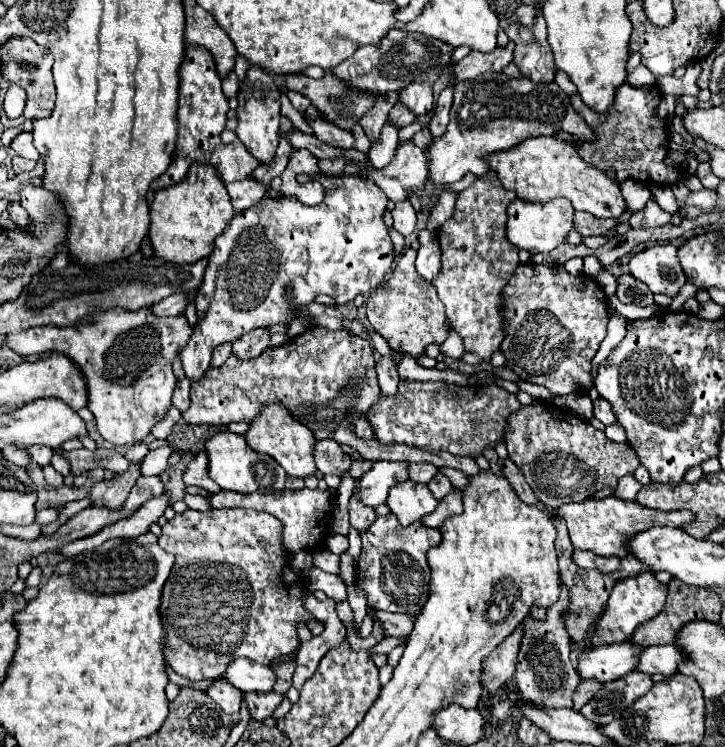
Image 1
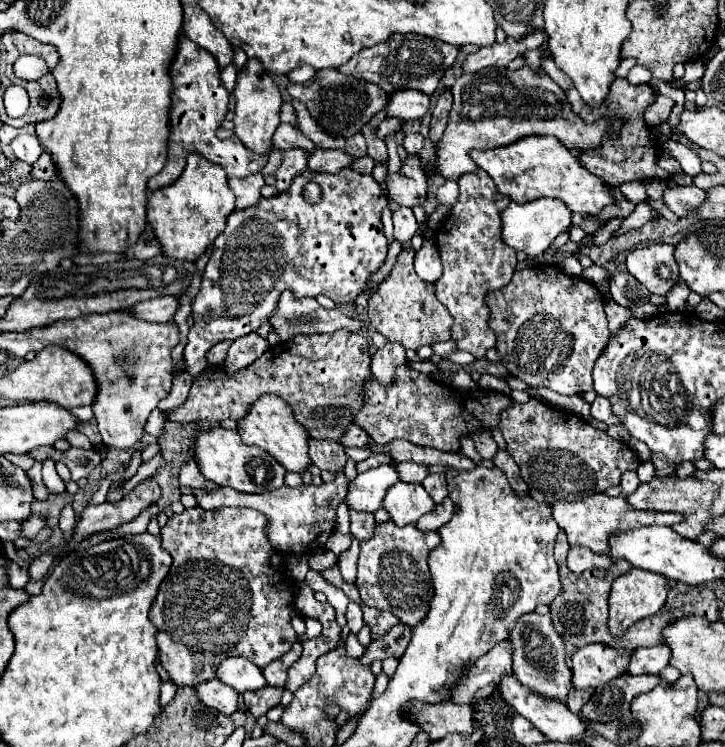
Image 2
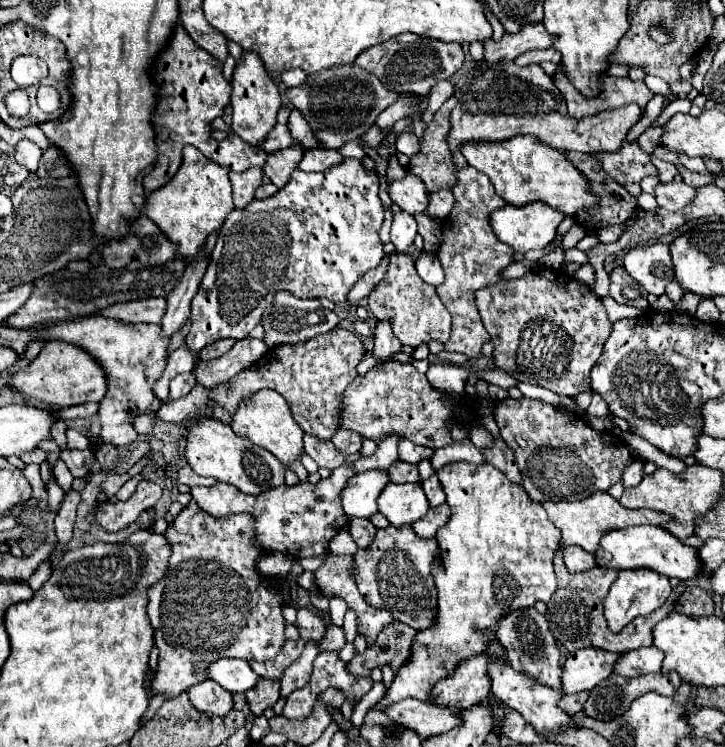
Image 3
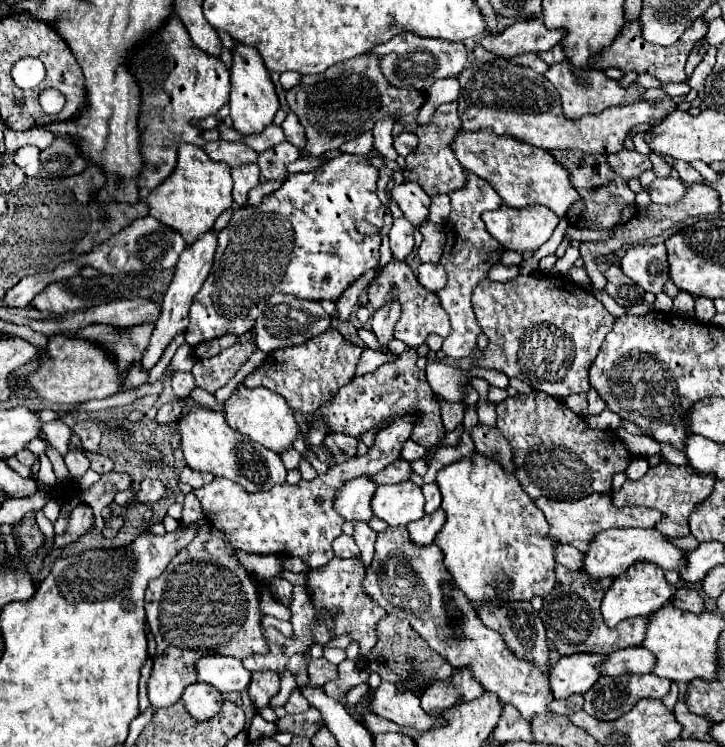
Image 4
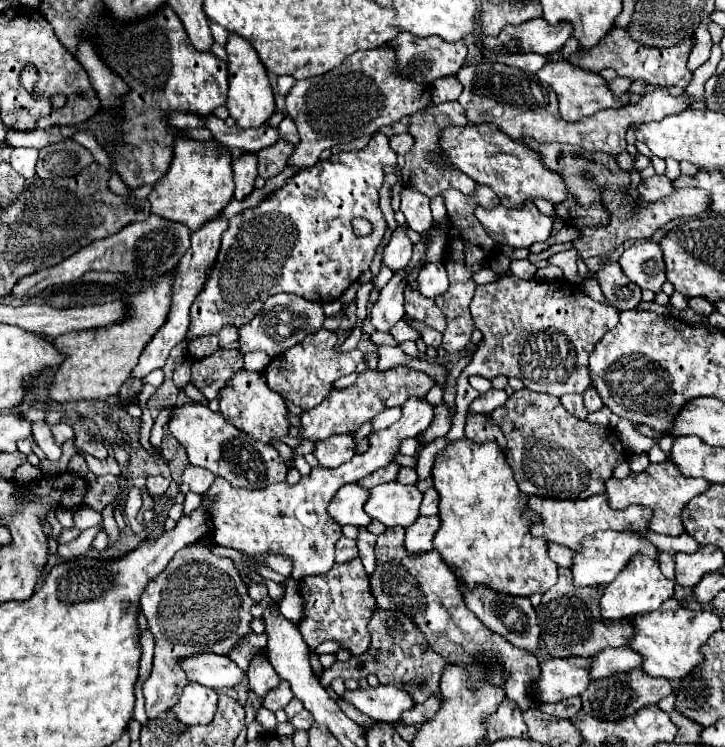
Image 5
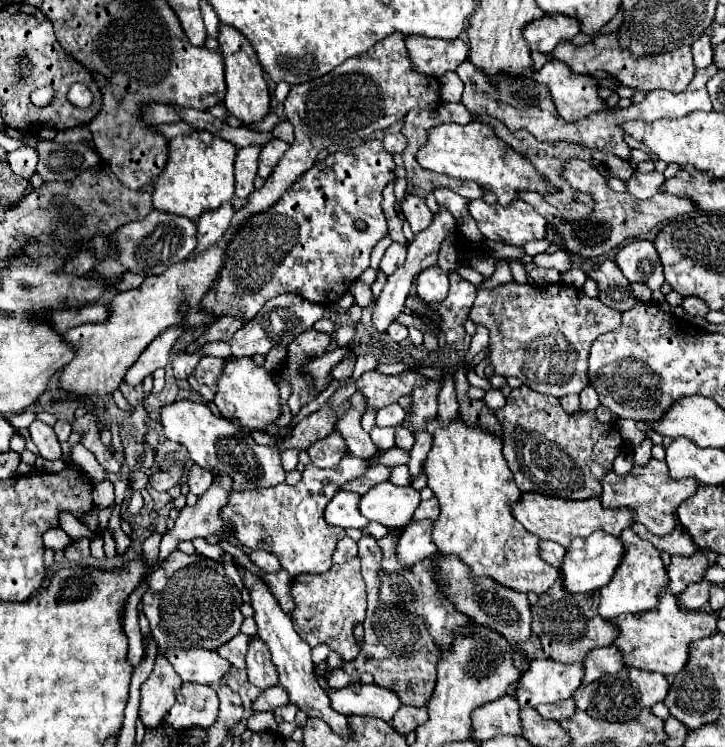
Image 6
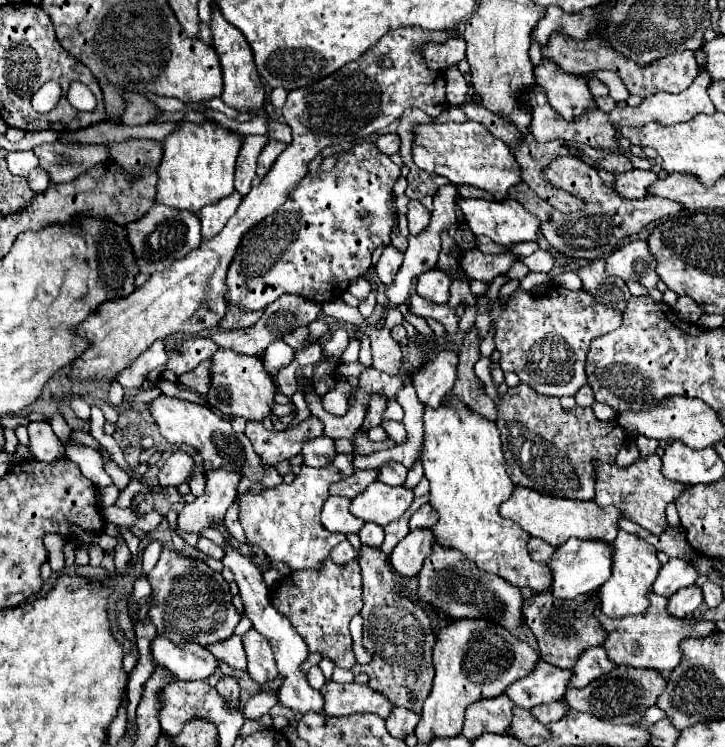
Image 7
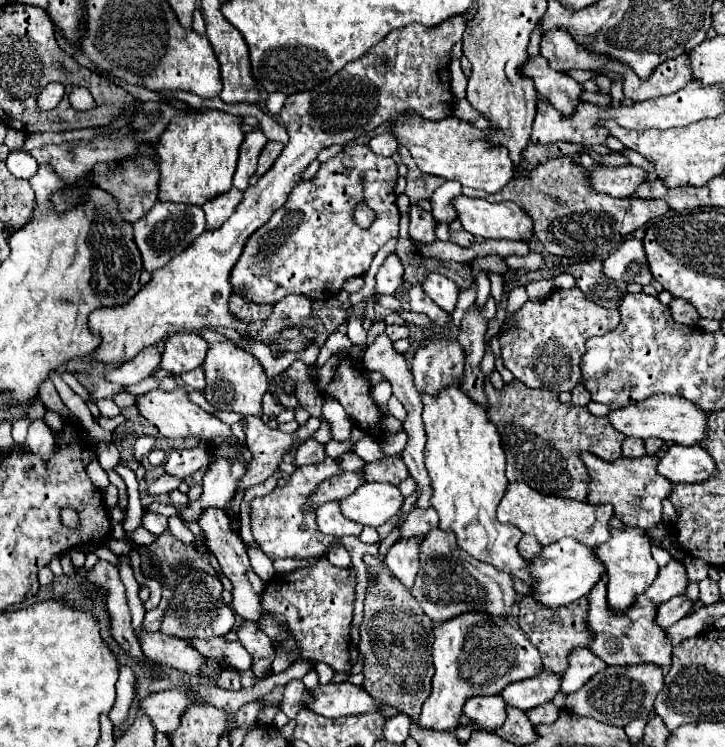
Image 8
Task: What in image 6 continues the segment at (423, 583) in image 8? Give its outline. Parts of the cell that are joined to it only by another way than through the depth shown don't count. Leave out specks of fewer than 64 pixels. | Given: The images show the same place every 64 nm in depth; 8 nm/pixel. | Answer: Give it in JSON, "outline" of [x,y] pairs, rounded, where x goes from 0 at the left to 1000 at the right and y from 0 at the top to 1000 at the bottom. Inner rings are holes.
{"outline":[[[604,742],[601,752],[604,752],[601,766],[610,774],[612,793],[618,795],[618,801],[629,809],[629,814],[634,819],[646,822],[651,830],[657,830],[657,835],[665,835],[670,841],[690,846],[690,851],[695,851],[698,857],[706,857],[709,862],[731,857],[734,819],[731,819],[731,806],[728,806],[726,795],[695,787],[676,774],[657,774],[654,768],[648,768],[646,758],[637,755],[637,750],[632,750],[629,744],[607,744]]]}

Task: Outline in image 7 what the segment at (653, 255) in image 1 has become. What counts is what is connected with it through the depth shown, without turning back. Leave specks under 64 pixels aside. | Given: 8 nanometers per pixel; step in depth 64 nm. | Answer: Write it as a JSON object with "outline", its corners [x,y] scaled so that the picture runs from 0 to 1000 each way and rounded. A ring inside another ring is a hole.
{"outline":[[[872,321],[836,345],[839,367],[855,369],[863,378],[877,375],[888,380],[894,388],[905,386],[910,369],[905,364],[905,348],[897,340],[891,321]]]}

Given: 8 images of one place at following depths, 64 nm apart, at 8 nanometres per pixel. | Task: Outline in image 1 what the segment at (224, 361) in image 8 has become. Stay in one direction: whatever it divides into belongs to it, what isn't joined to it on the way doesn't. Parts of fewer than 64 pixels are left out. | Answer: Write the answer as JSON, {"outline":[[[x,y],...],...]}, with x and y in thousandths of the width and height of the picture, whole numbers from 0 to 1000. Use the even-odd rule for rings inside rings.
{"outline":[[[370,541],[353,562],[345,565],[345,576],[339,578],[342,594],[361,608],[375,610],[400,640],[417,640],[422,643],[425,637],[436,635],[436,618],[433,618],[433,597],[436,586],[430,578],[417,570],[411,562],[406,562],[386,541]]]}

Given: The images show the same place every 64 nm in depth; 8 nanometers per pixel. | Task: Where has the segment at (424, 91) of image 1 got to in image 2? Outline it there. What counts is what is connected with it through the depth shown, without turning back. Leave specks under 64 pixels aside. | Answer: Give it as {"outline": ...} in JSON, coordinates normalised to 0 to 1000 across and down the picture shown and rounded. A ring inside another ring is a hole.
{"outline":[[[574,120],[543,123],[535,139],[535,155],[546,155],[546,158],[585,155],[590,147],[593,147],[593,129]]]}

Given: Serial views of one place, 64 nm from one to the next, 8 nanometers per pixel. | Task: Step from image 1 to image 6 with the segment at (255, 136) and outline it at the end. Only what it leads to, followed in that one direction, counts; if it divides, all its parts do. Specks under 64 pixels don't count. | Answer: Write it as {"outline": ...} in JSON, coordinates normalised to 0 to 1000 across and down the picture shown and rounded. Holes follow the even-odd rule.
{"outline":[[[303,32],[303,70],[312,86],[312,131],[309,131],[309,142],[314,145],[314,150],[320,155],[326,155],[334,166],[353,166],[359,163],[367,153],[372,153],[372,120],[364,104],[364,94],[359,91],[359,83],[353,80],[353,70],[350,64],[342,59],[342,54],[337,54],[337,48],[331,43],[326,43],[326,37],[320,35],[309,35]]]}

